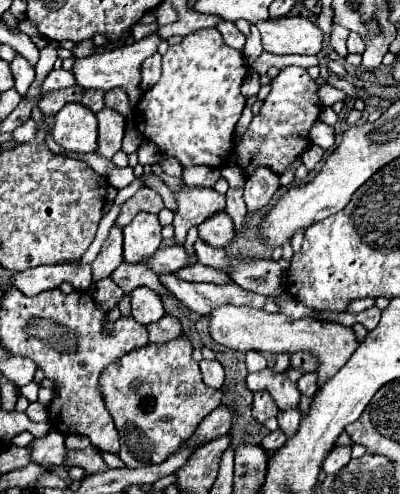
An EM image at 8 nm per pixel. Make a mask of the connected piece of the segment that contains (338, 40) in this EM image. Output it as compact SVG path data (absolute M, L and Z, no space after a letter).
M332 25L332 33L330 33L330 45L334 47L334 51L340 55L340 57L346 57L348 51L346 51L346 39L348 39L348 29L346 27L340 27L340 25Z

